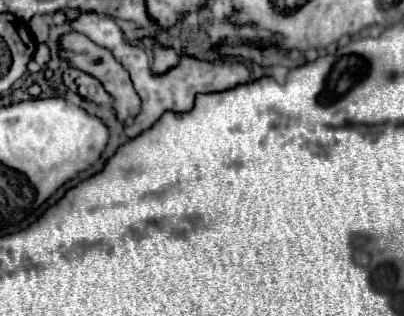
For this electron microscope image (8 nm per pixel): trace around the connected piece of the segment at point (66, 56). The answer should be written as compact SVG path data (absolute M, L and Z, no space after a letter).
M67 32L59 38L59 56L63 60L67 60L73 68L85 72L85 74L91 74L95 76L103 88L111 94L113 98L113 108L115 108L115 116L119 122L125 122L125 120L131 120L139 114L141 110L141 98L137 96L137 92L133 90L133 84L129 80L129 74L127 70L111 56L111 52L107 48L101 48L97 46L93 40L89 40L85 34L81 32Z

